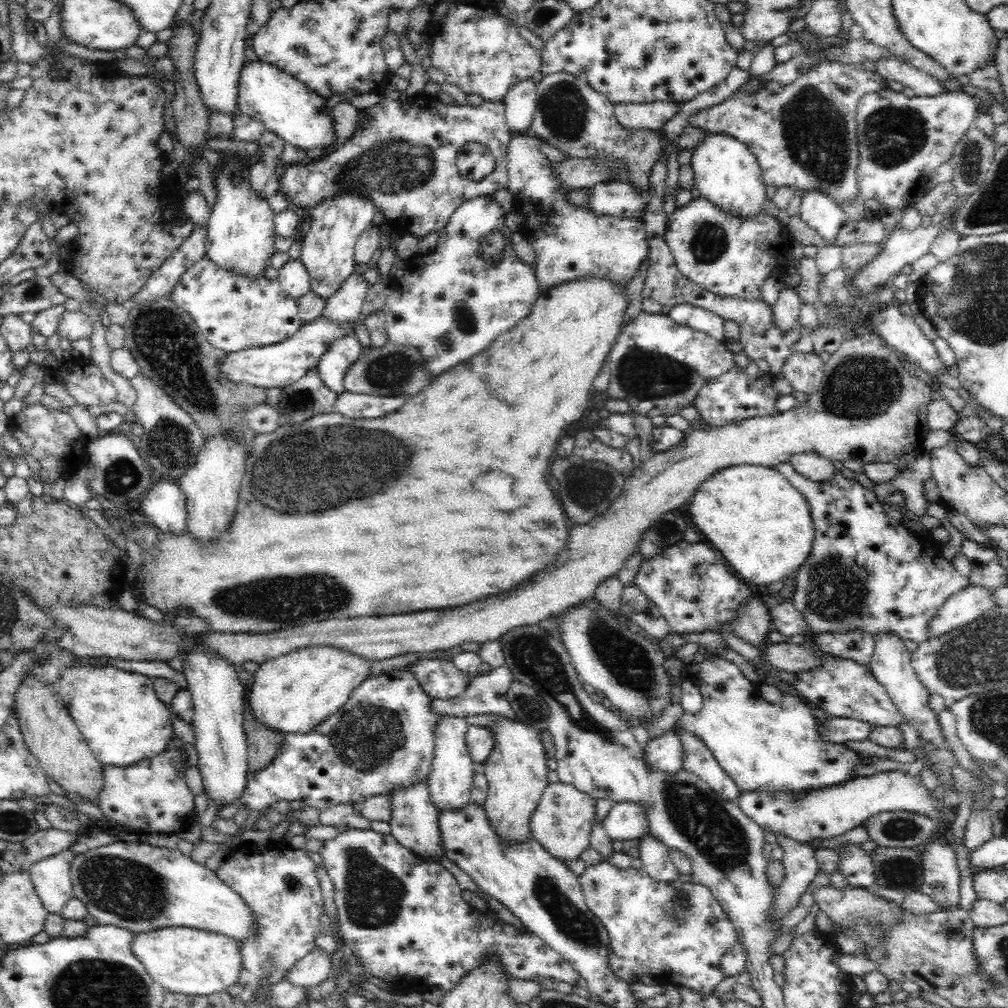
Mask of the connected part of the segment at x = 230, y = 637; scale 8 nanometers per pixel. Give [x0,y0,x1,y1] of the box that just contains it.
[202,334,933,668]

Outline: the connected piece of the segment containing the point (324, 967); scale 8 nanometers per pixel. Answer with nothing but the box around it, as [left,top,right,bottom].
[283,948,332,990]

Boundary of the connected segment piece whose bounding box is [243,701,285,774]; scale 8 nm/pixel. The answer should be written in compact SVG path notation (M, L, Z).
M245 701L244 709L245 735L247 739L247 765L248 774L264 770L281 750L285 742L285 734L270 730L254 719L252 711Z

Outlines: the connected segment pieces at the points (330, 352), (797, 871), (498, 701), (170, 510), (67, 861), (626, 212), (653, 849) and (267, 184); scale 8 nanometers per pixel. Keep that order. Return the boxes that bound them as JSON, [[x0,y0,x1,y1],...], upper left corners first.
[[317,334,363,393],[774,835,818,919],[432,665,516,718],[141,478,186,536],[30,849,75,915],[589,180,649,218],[637,833,677,882],[249,131,286,199]]

